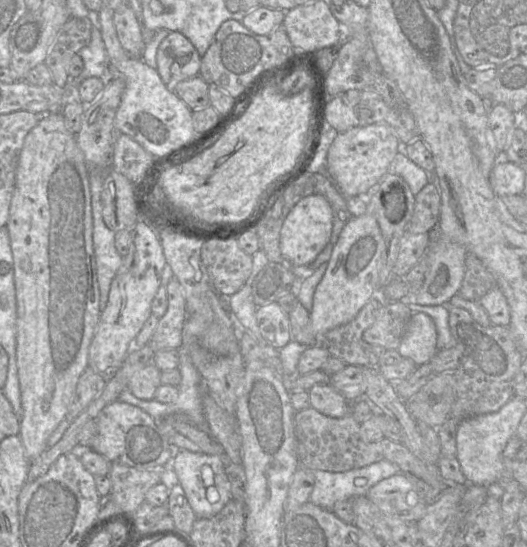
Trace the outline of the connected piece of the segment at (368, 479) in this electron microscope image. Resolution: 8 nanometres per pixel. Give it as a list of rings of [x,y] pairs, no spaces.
[[[381,460],[344,472],[312,470],[315,484],[309,501],[325,510],[333,511],[337,501],[366,496],[369,489],[381,480],[400,473],[399,468]]]

